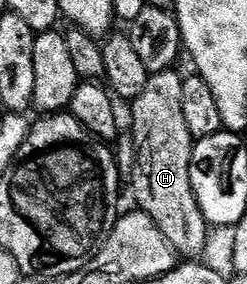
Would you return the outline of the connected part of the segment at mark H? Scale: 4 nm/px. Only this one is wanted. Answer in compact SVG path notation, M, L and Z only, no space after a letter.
M170 69L149 75L143 92L131 101L133 124L130 142L135 149L140 148L132 158L132 192L138 202L137 207L156 222L175 253L194 260L204 253L210 226L191 188L194 139L183 114L184 80L176 73Z

